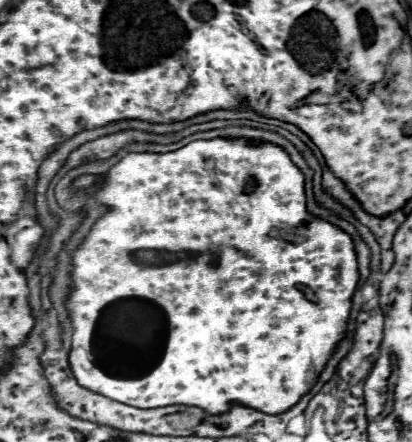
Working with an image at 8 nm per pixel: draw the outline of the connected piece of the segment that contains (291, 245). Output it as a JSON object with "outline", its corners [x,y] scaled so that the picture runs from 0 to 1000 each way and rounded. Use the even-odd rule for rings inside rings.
{"outline":[[[515,314],[466,319],[451,333],[398,351],[316,346],[257,396],[252,428],[238,441],[238,459],[262,464],[272,473],[233,500],[209,545],[180,572],[180,663],[160,686],[184,740],[175,762],[170,830],[184,862],[199,876],[340,925],[393,916],[471,916],[515,939],[553,930],[563,912],[602,916],[641,934],[684,934],[718,916],[743,885],[752,885],[777,839],[786,835],[796,808],[811,799],[816,776],[835,762],[840,722],[850,713],[854,690],[850,676],[869,640],[869,604],[850,536],[820,514],[782,495],[752,495],[743,486],[738,396],[704,364],[689,337],[660,324],[612,333],[592,314]],[[335,568],[437,577],[432,586],[413,586],[413,595],[393,595],[393,586],[383,586],[383,595],[335,595],[325,590],[325,572]],[[743,649],[762,658],[762,681],[743,676]]]}

